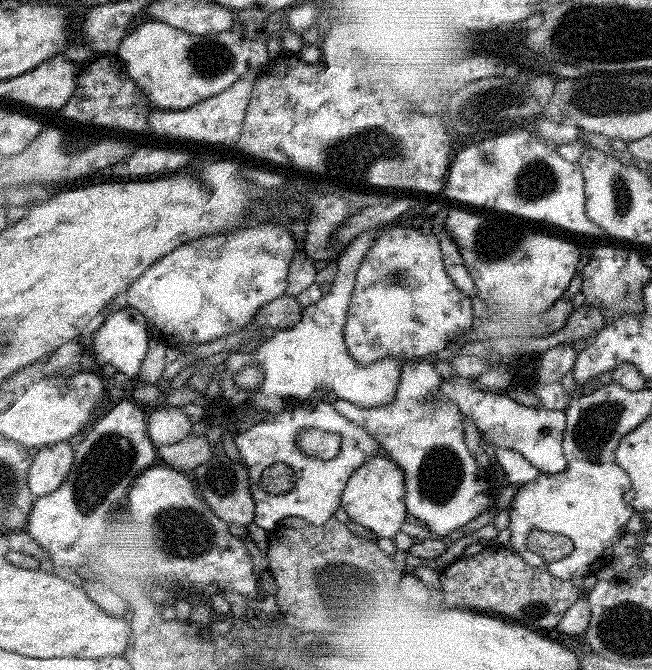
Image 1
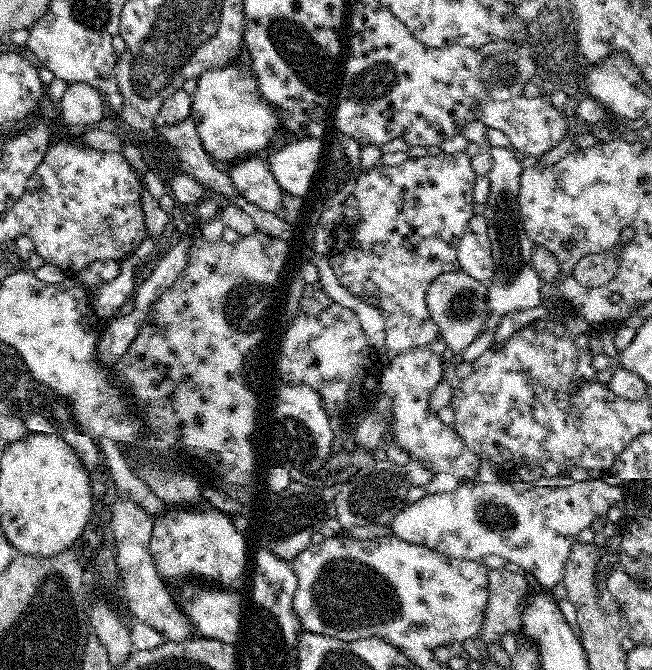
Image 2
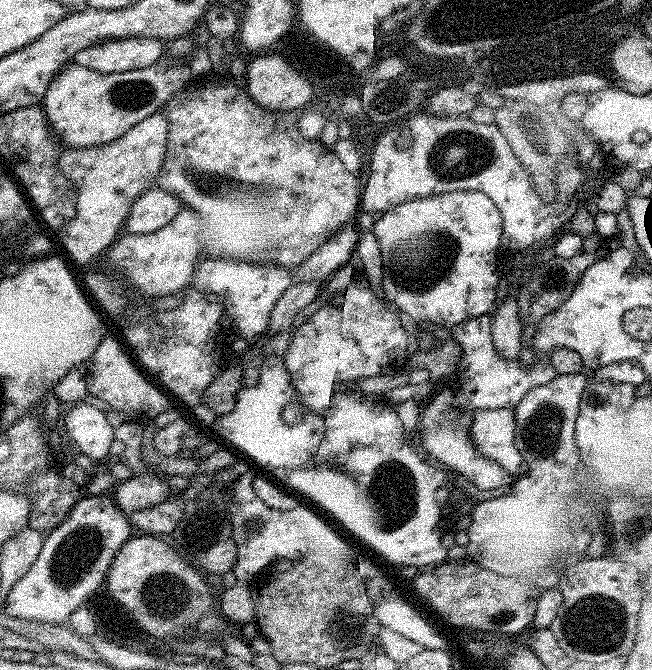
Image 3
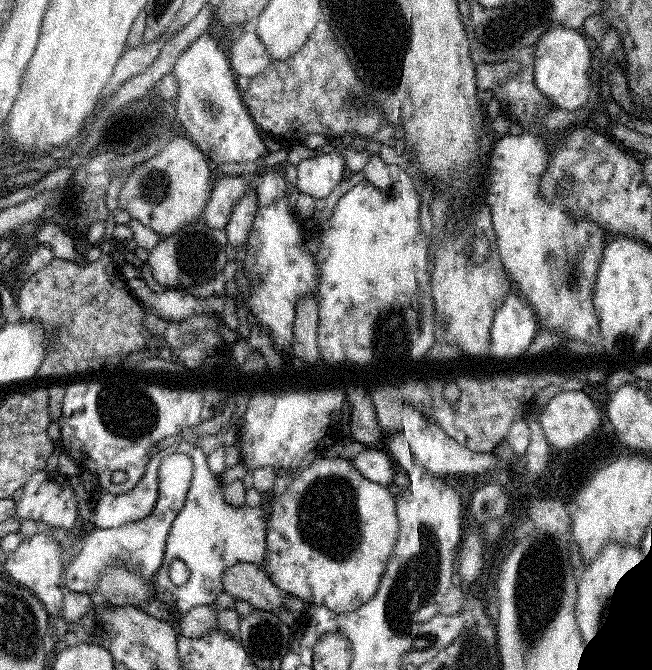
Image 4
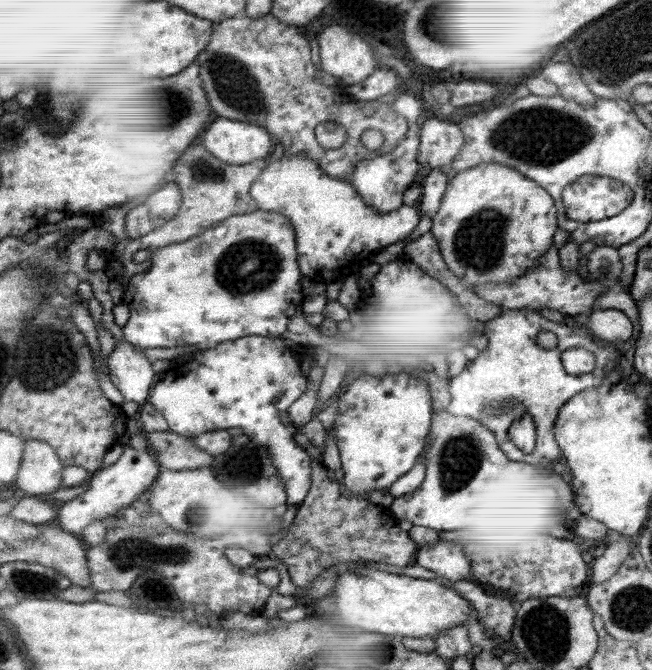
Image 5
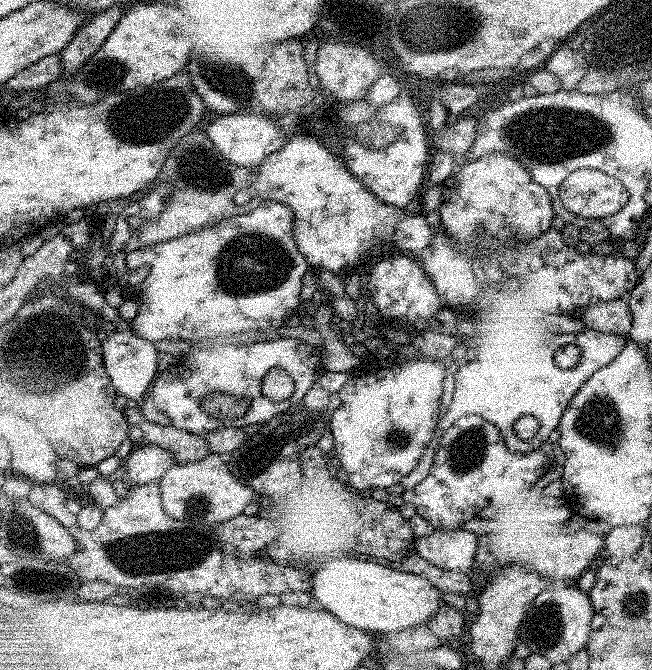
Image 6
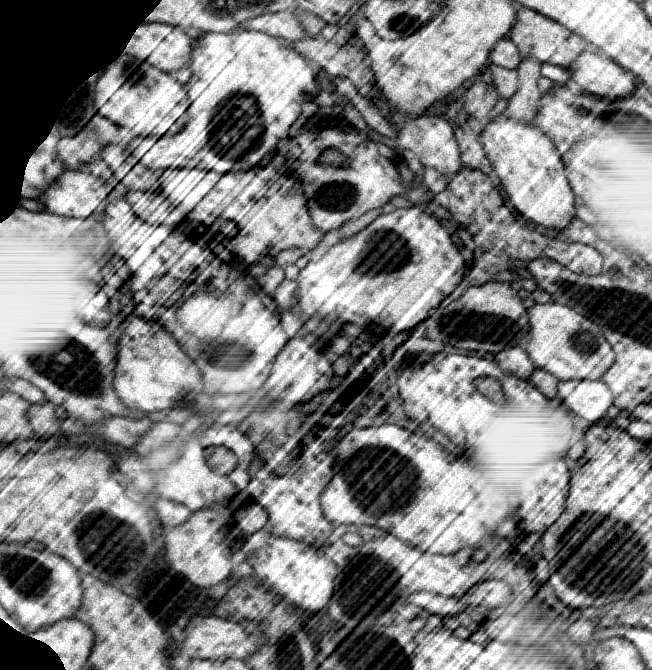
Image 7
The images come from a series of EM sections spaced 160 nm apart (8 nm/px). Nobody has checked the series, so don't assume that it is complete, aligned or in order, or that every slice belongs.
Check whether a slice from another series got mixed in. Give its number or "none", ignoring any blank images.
2

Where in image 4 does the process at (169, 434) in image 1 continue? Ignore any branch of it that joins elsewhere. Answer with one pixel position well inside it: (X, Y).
(238, 226)

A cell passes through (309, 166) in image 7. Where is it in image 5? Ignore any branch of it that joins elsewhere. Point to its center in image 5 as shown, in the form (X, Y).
(465, 472)

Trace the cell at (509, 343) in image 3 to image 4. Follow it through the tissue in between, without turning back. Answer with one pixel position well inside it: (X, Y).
(248, 581)

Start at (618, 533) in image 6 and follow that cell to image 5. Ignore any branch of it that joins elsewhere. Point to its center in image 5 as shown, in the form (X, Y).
(605, 567)

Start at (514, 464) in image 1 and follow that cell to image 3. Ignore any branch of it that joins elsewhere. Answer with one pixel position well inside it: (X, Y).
(481, 380)

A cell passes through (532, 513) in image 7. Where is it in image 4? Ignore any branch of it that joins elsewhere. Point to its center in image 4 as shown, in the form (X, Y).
(318, 175)

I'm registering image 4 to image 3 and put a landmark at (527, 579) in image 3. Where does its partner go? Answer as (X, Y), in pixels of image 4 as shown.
(0, 502)

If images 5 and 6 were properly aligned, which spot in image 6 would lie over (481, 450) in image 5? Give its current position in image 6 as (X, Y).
(481, 450)

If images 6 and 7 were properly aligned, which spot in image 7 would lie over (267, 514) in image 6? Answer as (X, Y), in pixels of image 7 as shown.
(546, 284)

